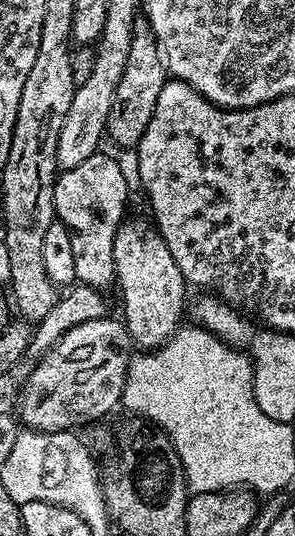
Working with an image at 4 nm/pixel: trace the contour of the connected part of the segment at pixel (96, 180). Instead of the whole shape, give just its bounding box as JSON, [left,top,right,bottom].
[54,158,128,290]

